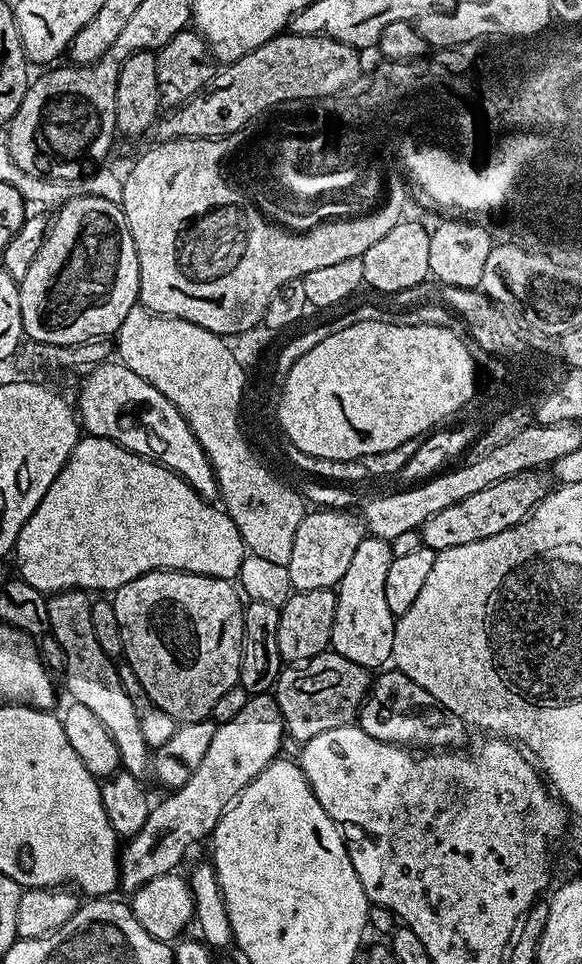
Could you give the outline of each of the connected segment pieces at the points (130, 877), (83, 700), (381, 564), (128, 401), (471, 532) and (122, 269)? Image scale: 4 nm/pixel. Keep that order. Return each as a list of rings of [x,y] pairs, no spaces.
[[[275,695],[248,696],[245,701],[225,724],[217,723],[214,738],[202,762],[198,762],[198,770],[190,774],[181,788],[165,795],[168,796],[165,800],[157,799],[142,830],[127,837],[125,844],[128,845],[119,849],[118,884],[121,889],[125,888],[126,893],[133,894],[151,879],[177,871],[184,855],[199,840],[207,841],[211,837],[222,814],[235,802],[240,791],[281,755],[280,747],[286,741],[286,733]]]
[[[84,590],[49,595],[48,632],[56,639],[56,644],[64,655],[64,684],[72,695],[71,699],[88,707],[101,720],[102,726],[110,730],[110,738],[114,738],[114,746],[118,746],[123,771],[144,778],[150,772],[150,749],[146,738],[142,738],[141,713],[134,702],[130,702],[130,694],[122,690],[122,682],[118,682],[118,667],[113,657],[108,656],[102,646],[98,646],[94,626],[90,623],[92,606],[89,593]]]
[[[365,535],[358,550],[354,550],[354,559],[350,561],[346,574],[342,574],[335,589],[336,613],[331,651],[369,670],[383,669],[387,665],[384,663],[392,660],[394,650],[397,617],[393,616],[390,606],[386,606],[386,570],[390,570],[394,555],[392,548],[389,541]]]
[[[119,362],[97,364],[85,376],[88,377],[80,384],[78,419],[87,435],[112,440],[134,454],[156,461],[176,472],[204,499],[212,500],[219,495],[212,463],[166,394],[158,394],[146,378],[138,378],[134,370]]]
[[[533,470],[502,478],[502,482],[494,482],[494,486],[478,490],[478,494],[470,494],[470,498],[462,498],[462,502],[454,502],[454,506],[438,510],[438,514],[426,518],[426,522],[418,529],[419,543],[425,548],[433,548],[437,553],[450,550],[450,546],[466,546],[466,542],[478,542],[518,526],[550,491],[549,481],[544,481],[540,475],[539,471]]]
[[[74,197],[56,213],[26,278],[18,282],[25,337],[51,344],[111,337],[140,299],[140,267],[126,214],[119,203],[100,197]]]

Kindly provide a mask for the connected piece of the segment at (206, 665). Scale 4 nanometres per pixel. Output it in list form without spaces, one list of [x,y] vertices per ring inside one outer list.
[[[148,572],[144,576],[134,578],[134,582],[126,582],[126,586],[116,589],[110,600],[114,606],[114,614],[118,614],[118,626],[122,626],[122,642],[124,643],[123,659],[132,667],[134,674],[138,674],[138,682],[146,690],[155,707],[170,714],[177,722],[198,722],[209,719],[213,715],[216,703],[227,694],[231,688],[237,687],[240,678],[240,651],[242,650],[242,618],[244,604],[237,585],[232,580],[219,580],[213,576],[199,576],[193,572]]]

